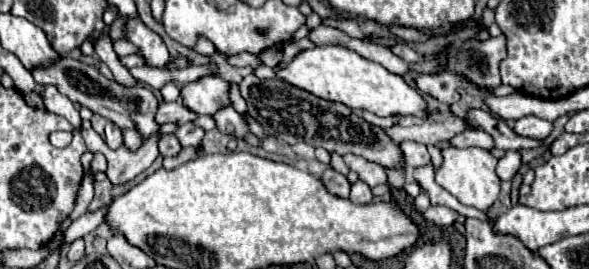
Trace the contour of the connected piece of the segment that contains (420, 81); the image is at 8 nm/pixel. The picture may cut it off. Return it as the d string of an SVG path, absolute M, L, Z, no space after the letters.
M416 74L414 78L414 86L424 92L430 94L432 98L444 102L444 104L454 104L460 96L458 96L458 86L460 86L460 78L452 76L452 74Z

